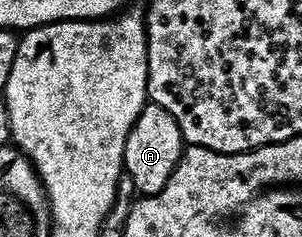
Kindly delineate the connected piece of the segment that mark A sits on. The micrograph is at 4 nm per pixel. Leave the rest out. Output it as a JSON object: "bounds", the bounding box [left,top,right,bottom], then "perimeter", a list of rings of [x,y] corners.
{"bounds":[122,102,184,196],"perimeter":[[[147,102],[141,113],[136,117],[132,129],[126,138],[122,165],[125,174],[130,175],[139,196],[155,195],[168,185],[168,177],[177,169],[182,159],[184,140],[172,113],[168,109],[160,109],[160,105]]]}

